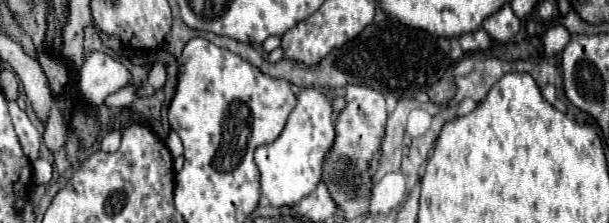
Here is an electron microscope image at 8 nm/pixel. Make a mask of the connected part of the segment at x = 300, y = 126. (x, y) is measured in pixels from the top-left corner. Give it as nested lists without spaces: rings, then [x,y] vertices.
[[[302,89],[298,95],[296,109],[290,113],[288,123],[280,137],[270,145],[260,145],[254,151],[254,163],[260,171],[260,193],[270,201],[272,207],[292,207],[306,193],[312,193],[320,183],[322,161],[326,159],[326,149],[334,141],[334,121],[332,103],[318,89]]]

